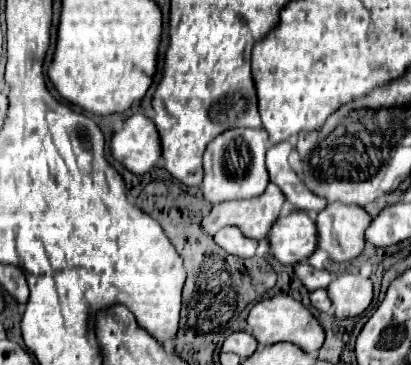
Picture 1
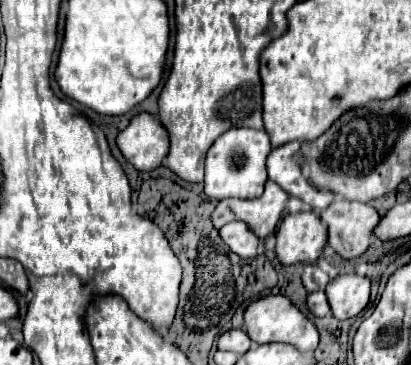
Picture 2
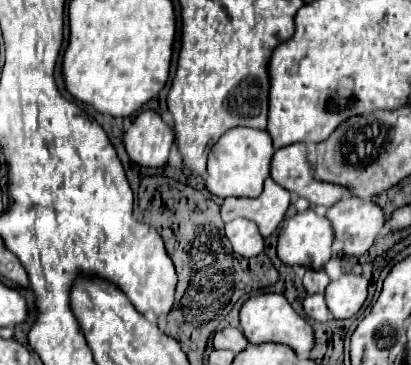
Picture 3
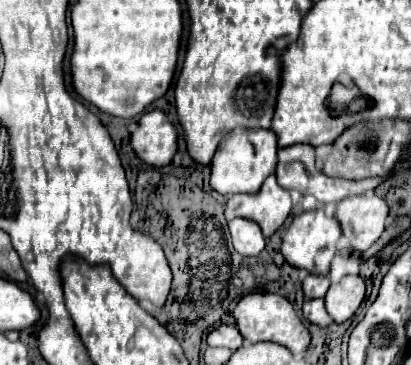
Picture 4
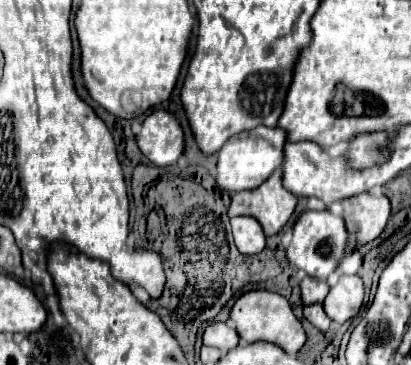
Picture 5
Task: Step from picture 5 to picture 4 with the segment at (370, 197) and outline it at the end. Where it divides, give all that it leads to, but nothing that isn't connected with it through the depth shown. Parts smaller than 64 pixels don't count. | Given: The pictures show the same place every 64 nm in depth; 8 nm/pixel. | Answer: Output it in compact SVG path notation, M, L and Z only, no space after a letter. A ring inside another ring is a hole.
M376 194L350 196L338 204L336 218L340 220L342 234L350 238L352 248L362 252L370 248L384 232L388 204Z

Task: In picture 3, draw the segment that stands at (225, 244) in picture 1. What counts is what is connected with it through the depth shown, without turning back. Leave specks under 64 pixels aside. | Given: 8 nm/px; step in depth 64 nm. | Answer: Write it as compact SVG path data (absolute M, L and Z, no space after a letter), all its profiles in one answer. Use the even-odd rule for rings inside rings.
M236 218L226 224L226 238L232 244L232 250L244 258L258 256L264 250L264 238L258 232L256 224L244 218Z

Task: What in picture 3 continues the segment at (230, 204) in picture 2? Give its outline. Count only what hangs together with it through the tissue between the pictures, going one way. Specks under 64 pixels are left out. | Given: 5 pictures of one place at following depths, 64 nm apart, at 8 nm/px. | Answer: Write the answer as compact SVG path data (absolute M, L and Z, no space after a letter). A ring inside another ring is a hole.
M266 178L264 190L258 198L226 198L222 204L222 220L248 218L266 238L270 236L286 216L290 206L290 192L280 188L272 178Z

